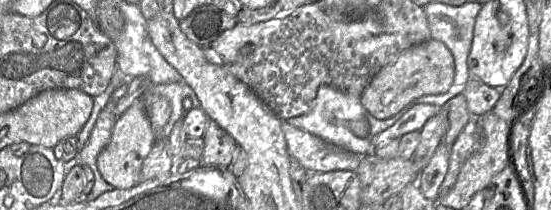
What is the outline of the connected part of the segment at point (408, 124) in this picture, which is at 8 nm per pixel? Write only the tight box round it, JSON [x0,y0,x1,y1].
[372,103,438,149]

